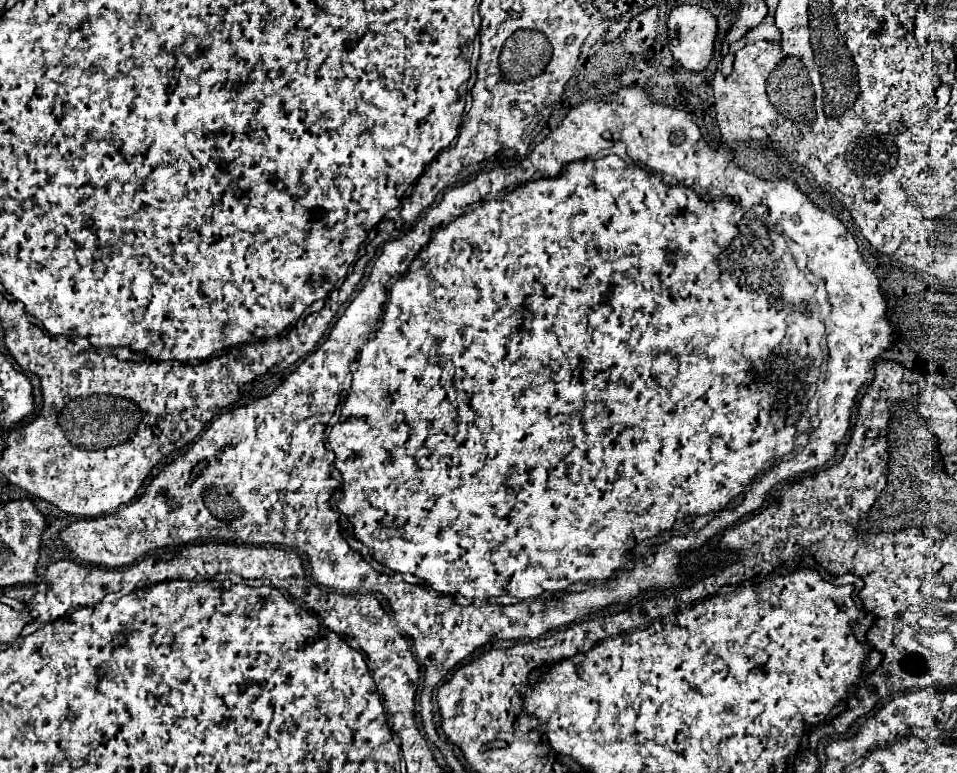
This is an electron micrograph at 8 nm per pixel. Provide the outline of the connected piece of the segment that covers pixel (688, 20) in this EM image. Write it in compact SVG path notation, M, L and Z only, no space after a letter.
M689 4L675 6L667 16L667 30L669 30L667 46L675 62L687 70L703 72L713 56L713 40L717 36L717 20L713 18L713 14L701 6L689 6Z

